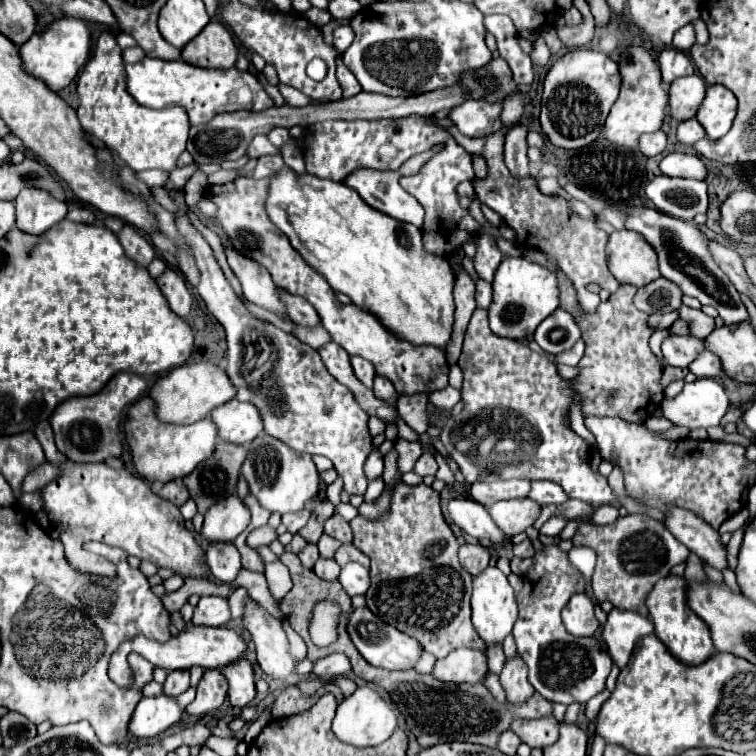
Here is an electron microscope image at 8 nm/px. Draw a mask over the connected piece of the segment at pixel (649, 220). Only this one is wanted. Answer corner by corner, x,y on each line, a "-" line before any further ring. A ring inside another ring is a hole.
630,208
626,228
640,232
654,246
654,250
658,252
660,274
676,282
686,296
694,296
702,304
714,306
724,324
740,324
750,320
738,290
734,288
734,284
730,284
728,276
718,268
718,264
714,264
706,248
706,236
692,222
666,216
664,212
658,212
654,208

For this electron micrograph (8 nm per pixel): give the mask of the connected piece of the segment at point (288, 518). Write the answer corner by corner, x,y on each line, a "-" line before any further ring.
302,508
302,510
298,510
298,512
288,512
288,514
284,514
282,516
282,522
286,524
286,528
288,528
288,532
292,532
292,534
296,534
308,520
310,520
310,510
308,508

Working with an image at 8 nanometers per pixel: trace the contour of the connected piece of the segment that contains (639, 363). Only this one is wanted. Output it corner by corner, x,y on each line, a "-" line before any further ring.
526,250
524,258
556,274
560,308
570,312
582,330
586,352
576,366
578,376
570,380
570,388
574,388
572,402
580,404
582,416
618,416
632,422
644,422
648,416
652,416
664,400
664,388
660,384
662,362
648,346
648,338
654,332
654,328
648,324
648,314
640,312
632,302
636,286
622,284
614,294
610,294
608,300
598,304
596,312
586,312
576,298
574,284
564,272
550,264
540,250

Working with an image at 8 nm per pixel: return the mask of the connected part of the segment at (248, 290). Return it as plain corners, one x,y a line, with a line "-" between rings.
224,248
224,252
226,252
230,268
234,270
234,274
238,276
238,280
242,284
244,296
250,302
254,302
274,314
284,314
286,308
278,300
278,292
276,292
276,286
268,274
268,270
262,268
260,264
256,264
254,260
246,258
244,254
240,254
234,248

